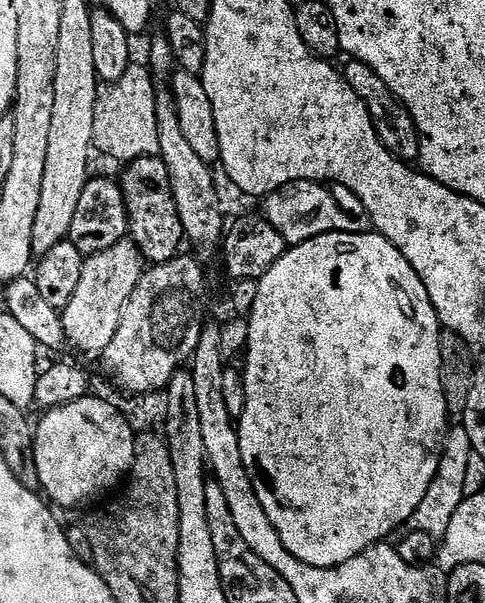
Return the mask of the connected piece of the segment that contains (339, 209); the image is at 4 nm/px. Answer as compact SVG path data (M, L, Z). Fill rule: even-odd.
M299 180L263 197L262 215L274 230L278 230L278 234L282 234L285 245L301 244L327 232L359 232L365 227L363 211L344 212L343 206L324 188L327 187L315 180Z

